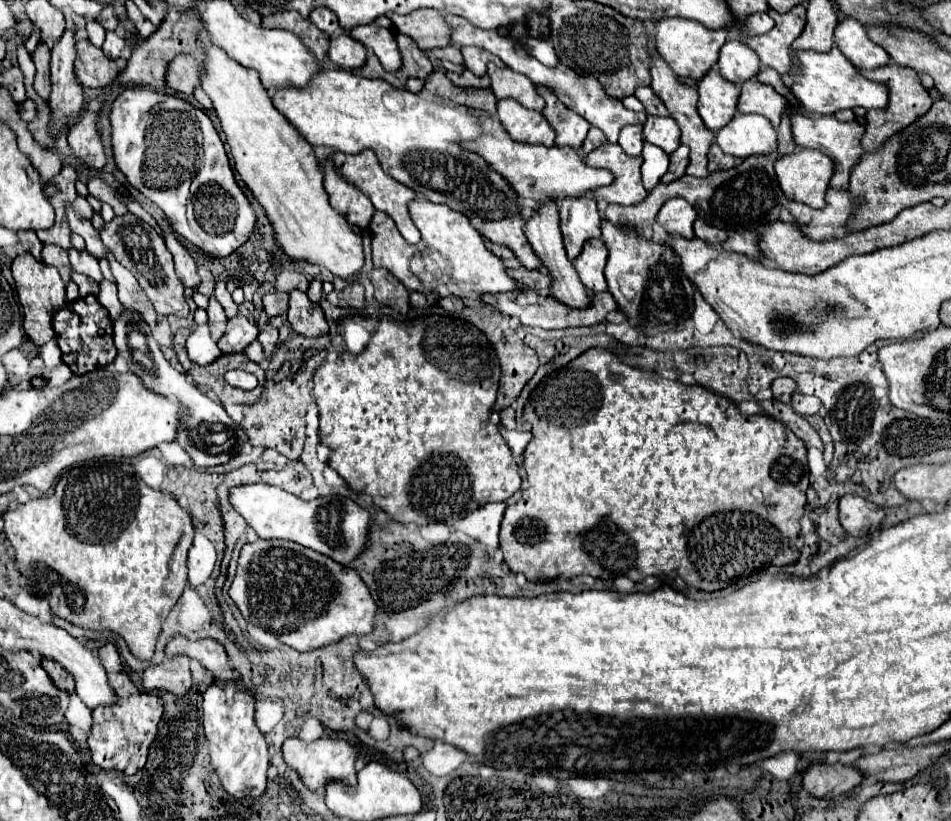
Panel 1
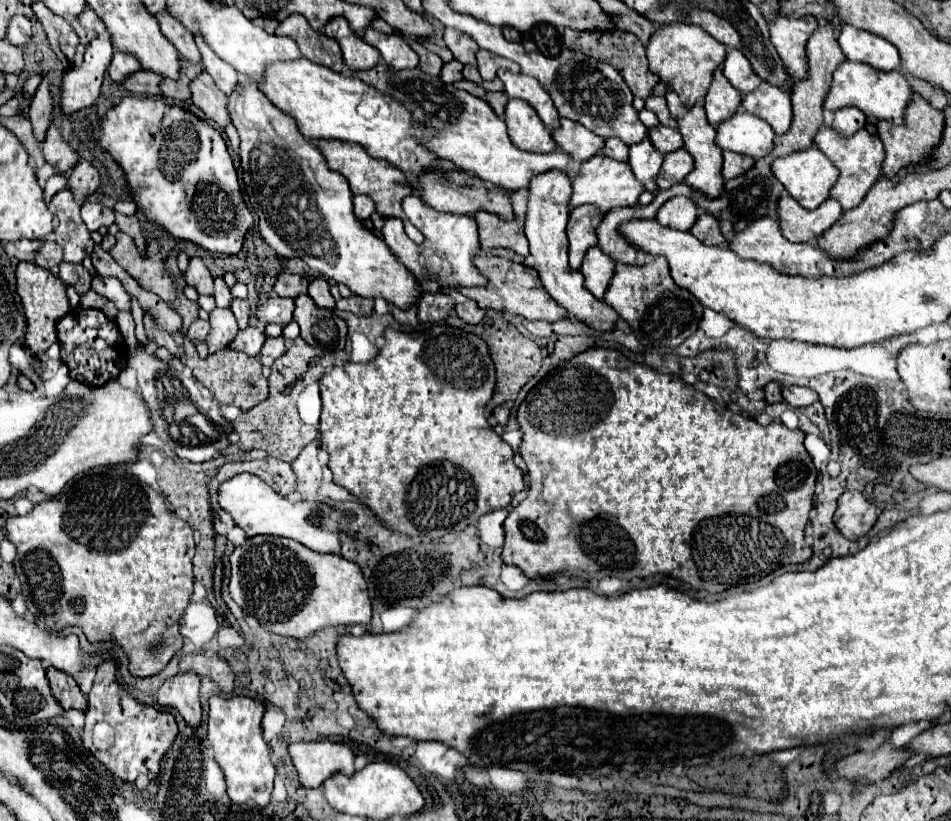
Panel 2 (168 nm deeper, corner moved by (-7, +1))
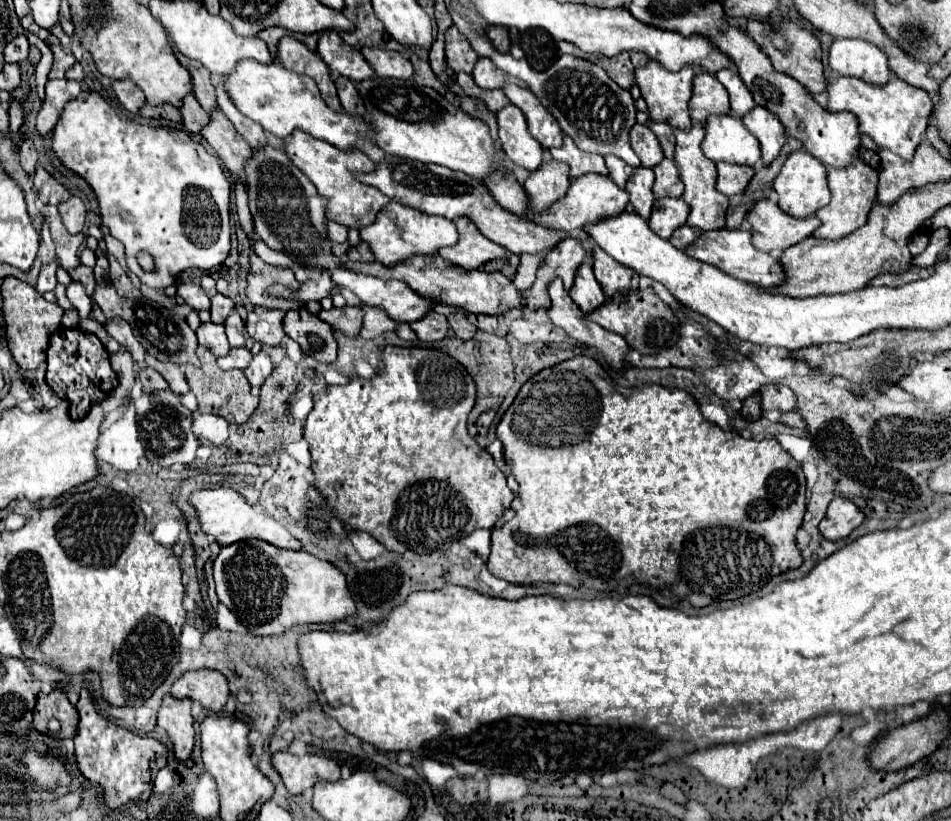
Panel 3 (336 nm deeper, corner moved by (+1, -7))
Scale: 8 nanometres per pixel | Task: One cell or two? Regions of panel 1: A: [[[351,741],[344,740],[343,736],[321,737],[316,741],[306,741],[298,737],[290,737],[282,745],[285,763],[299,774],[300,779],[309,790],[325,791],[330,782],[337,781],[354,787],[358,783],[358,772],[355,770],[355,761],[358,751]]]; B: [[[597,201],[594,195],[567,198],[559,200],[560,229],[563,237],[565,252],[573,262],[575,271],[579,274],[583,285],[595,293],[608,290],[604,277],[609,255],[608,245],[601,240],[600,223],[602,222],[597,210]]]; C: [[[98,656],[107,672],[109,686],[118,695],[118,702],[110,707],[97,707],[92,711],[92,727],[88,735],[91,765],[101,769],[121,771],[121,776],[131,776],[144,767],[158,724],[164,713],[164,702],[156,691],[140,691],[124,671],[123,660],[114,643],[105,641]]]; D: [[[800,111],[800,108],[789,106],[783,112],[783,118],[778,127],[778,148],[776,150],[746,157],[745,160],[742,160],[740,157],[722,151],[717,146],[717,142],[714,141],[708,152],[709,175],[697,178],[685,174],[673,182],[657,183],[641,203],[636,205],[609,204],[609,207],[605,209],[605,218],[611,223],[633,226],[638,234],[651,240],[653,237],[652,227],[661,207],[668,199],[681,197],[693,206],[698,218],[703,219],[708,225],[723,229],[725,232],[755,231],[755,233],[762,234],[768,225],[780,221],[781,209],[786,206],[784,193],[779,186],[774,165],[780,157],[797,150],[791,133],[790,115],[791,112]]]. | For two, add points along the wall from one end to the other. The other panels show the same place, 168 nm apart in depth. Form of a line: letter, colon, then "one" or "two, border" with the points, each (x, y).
A: one
B: two, border (599, 238), (590, 238), (572, 261)
C: one
D: two, border (742, 161), (736, 166), (715, 170), (710, 173)

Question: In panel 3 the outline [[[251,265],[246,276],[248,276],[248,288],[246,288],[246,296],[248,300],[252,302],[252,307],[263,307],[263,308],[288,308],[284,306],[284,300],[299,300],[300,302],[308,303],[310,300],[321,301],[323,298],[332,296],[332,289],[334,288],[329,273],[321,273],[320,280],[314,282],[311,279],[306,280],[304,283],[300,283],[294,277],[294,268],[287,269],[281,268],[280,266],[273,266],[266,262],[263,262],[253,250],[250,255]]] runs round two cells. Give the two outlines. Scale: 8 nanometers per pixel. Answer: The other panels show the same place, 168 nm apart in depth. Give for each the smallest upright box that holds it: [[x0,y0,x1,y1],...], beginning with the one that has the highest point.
[[245,250,302,310],[266,273,334,303]]

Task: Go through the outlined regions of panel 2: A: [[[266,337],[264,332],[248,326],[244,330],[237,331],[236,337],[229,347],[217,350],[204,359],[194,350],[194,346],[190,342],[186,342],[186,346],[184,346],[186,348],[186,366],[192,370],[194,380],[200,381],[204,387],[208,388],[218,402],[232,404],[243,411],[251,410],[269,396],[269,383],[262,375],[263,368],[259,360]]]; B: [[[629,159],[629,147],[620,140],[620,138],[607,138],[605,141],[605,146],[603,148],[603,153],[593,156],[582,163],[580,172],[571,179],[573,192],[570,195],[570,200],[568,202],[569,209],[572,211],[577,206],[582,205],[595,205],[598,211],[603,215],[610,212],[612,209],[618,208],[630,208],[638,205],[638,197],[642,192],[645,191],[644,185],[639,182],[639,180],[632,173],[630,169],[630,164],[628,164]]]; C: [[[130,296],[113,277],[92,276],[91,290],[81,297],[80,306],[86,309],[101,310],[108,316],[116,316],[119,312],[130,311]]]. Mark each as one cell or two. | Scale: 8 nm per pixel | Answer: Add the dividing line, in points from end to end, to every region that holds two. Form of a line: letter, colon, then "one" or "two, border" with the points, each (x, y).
A: two, border (228, 347), (243, 351), (258, 357)
B: two, border (603, 152), (609, 157), (627, 163)
C: two, border (91, 290), (93, 289), (111, 301), (119, 311)

